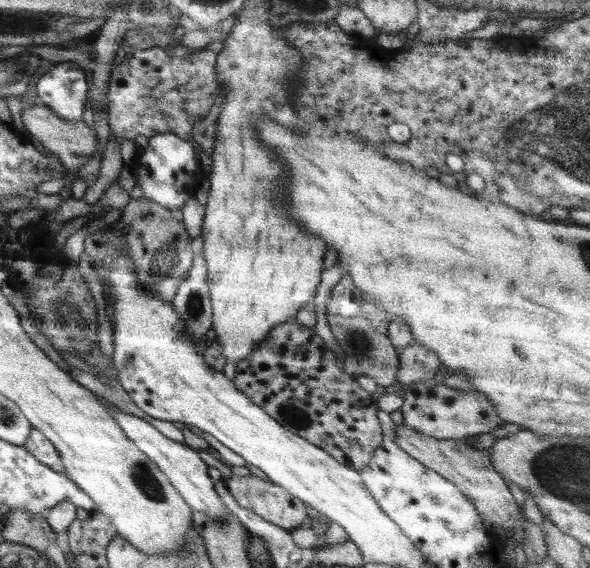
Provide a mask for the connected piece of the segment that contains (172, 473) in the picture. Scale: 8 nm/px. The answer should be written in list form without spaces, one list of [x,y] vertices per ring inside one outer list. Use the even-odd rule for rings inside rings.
[[[107,407],[111,416],[115,417],[118,425],[126,432],[126,435],[138,446],[138,449],[142,450],[154,464],[162,471],[162,474],[166,475],[166,478],[170,481],[170,484],[174,486],[174,489],[178,491],[178,494],[184,498],[184,502],[192,510],[202,512],[208,516],[208,518],[214,521],[223,521],[228,514],[228,509],[224,503],[220,501],[218,493],[214,491],[214,484],[208,475],[208,466],[198,456],[198,452],[194,448],[191,448],[186,443],[183,445],[180,442],[169,439],[164,436],[158,429],[154,428],[152,424],[146,422],[144,419],[122,412],[117,407]]]

